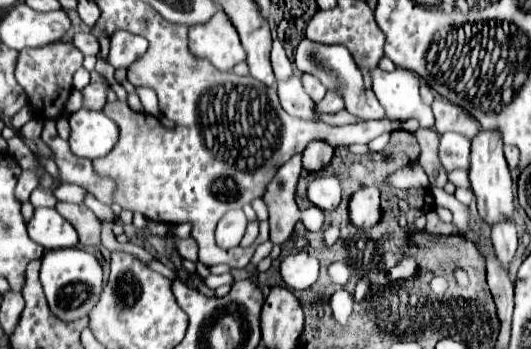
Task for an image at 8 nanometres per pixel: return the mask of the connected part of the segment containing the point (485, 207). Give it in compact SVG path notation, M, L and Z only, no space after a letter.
M480 130L472 138L472 160L470 160L470 184L472 192L478 200L478 214L484 222L490 226L496 224L502 218L510 218L514 212L514 190L512 190L512 178L510 170L502 152L504 140L498 130Z

